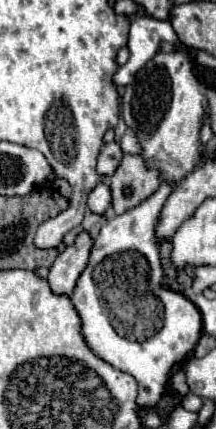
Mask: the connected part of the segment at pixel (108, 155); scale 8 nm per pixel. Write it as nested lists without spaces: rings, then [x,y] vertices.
[[[106,142],[98,154],[98,172],[100,174],[106,174],[106,176],[112,176],[114,174],[114,168],[118,168],[122,160],[122,150],[118,146],[118,142]]]

